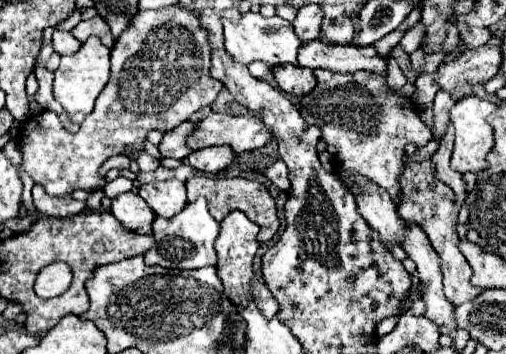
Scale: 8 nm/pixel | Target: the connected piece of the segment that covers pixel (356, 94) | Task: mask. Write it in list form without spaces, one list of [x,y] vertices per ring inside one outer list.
[[[314,69],[316,75],[316,89],[308,95],[304,95],[298,103],[298,109],[302,113],[302,117],[306,119],[306,123],[316,125],[322,131],[322,139],[328,145],[334,145],[338,149],[336,153],[336,167],[338,171],[346,171],[346,173],[358,173],[368,177],[370,181],[374,181],[376,185],[380,185],[382,189],[386,189],[390,193],[390,197],[394,201],[398,201],[398,193],[400,193],[400,183],[398,183],[398,175],[404,169],[404,145],[406,143],[416,143],[418,147],[426,145],[432,139],[430,129],[422,123],[422,119],[418,117],[418,111],[414,107],[414,103],[406,97],[402,97],[398,91],[392,91],[386,85],[386,77],[370,73],[370,71],[360,71],[360,73],[332,73],[328,69]]]

